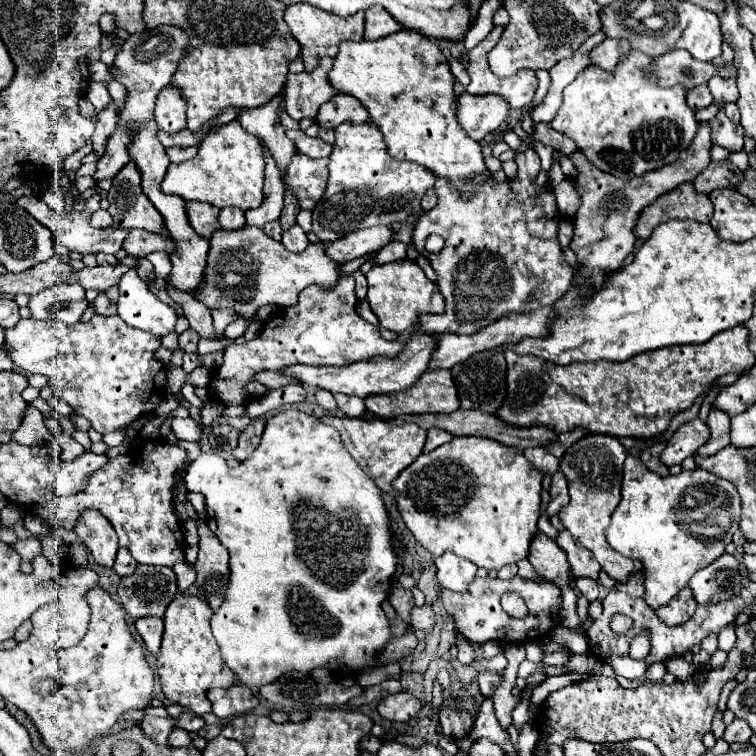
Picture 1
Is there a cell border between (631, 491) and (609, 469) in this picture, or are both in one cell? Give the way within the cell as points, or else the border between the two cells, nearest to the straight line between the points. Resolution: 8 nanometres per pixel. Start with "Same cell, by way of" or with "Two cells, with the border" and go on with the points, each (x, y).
Two cells, with the border (628, 453), (623, 467), (621, 500), (611, 515), (610, 525), (605, 529), (605, 535), (608, 544), (616, 552), (639, 560), (643, 564), (643, 570)

